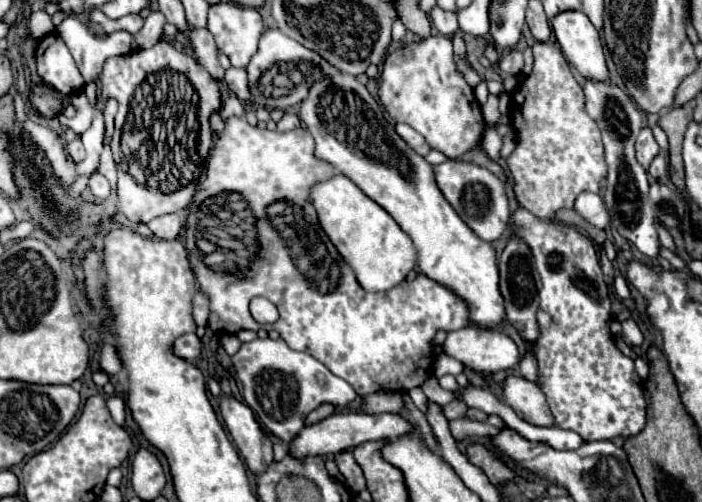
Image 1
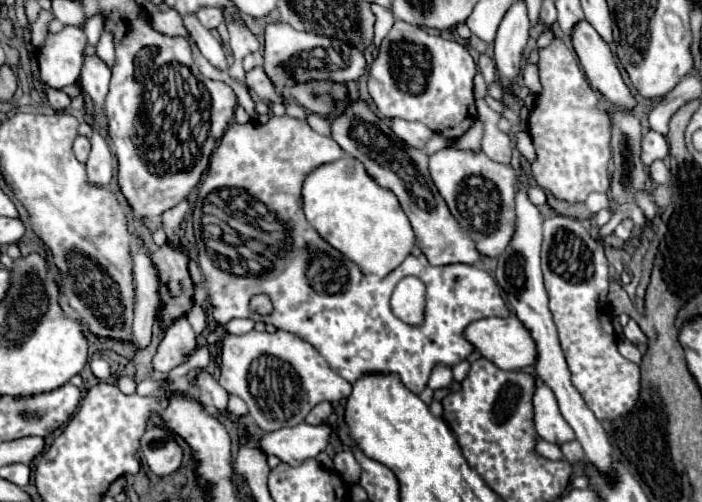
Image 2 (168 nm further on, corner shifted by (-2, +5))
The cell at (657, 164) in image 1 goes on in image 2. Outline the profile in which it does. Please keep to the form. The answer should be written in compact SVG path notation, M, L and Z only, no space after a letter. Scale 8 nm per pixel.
M655 161L651 167L651 179L655 181L655 183L667 183L669 181L669 167L665 165L665 161Z

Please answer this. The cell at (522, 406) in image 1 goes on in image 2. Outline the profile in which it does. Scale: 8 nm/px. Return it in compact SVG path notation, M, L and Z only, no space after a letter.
M539 383L533 393L533 423L539 437L549 443L561 445L575 437L573 429L569 427L569 423L565 423L559 413L553 391L549 391L549 387L545 387L543 383Z

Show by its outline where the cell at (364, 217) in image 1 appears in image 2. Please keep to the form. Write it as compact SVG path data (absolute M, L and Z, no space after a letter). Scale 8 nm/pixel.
M345 155L333 163L321 165L317 169L313 169L303 183L303 207L305 207L305 215L307 221L317 229L317 233L331 243L337 251L341 251L347 259L355 261L361 269L361 273L369 279L369 281L379 281L385 275L389 275L393 269L397 269L407 255L411 255L413 247L415 247L415 233L409 225L407 215L403 213L397 197L379 187L365 171L363 163L359 163L357 159Z

